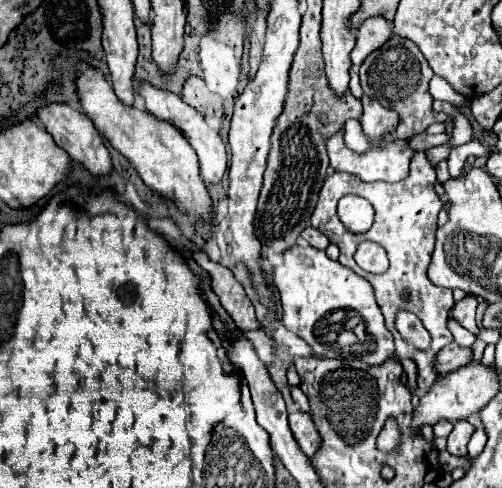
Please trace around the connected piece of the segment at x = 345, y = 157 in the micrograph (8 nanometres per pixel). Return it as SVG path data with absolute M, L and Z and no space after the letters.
M342 132L332 136L328 142L326 142L326 148L328 148L328 158L330 158L330 166L334 170L340 170L340 172L348 172L348 174L354 174L366 182L376 182L376 180L384 180L384 182L398 182L402 178L408 176L408 164L410 164L410 158L412 158L412 150L406 148L406 142L404 140L394 140L394 142L388 142L384 146L376 146L372 150L368 150L366 154L356 154L352 150L346 148L344 140L342 140Z

